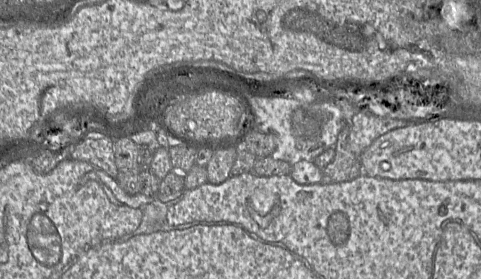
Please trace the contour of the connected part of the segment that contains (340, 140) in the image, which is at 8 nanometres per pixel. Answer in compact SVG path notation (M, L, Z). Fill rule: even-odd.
M350 125L343 127L338 135L334 146L334 159L322 170L321 184L350 181L363 173L359 156L352 153L348 148L349 127Z

